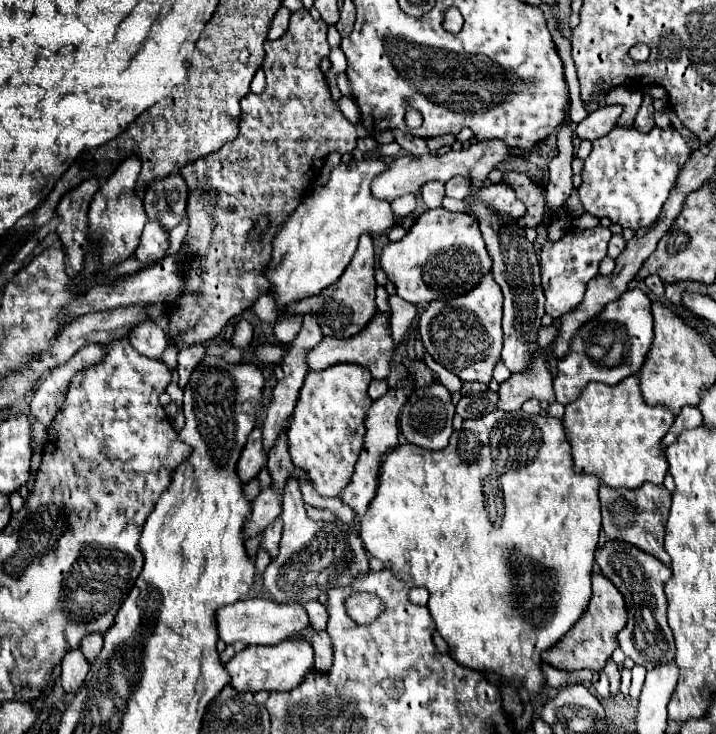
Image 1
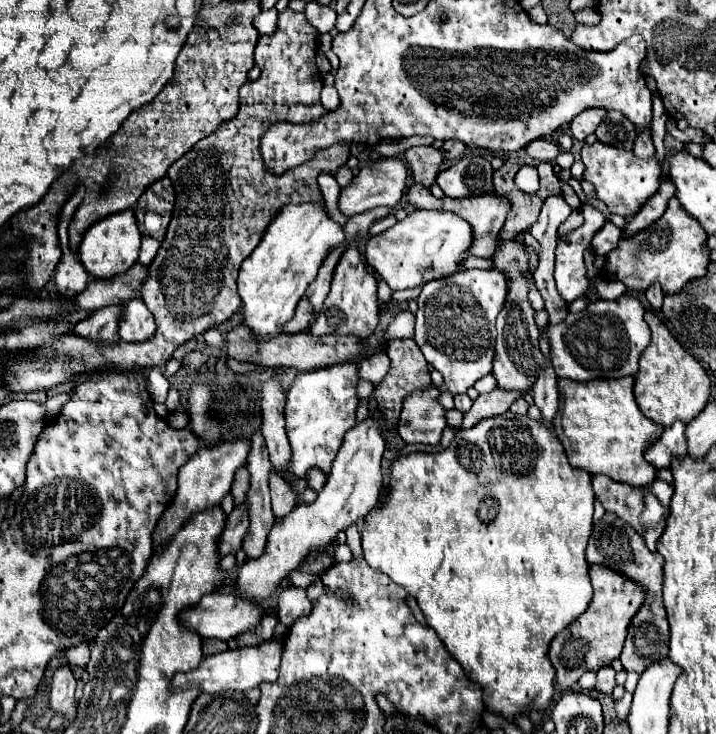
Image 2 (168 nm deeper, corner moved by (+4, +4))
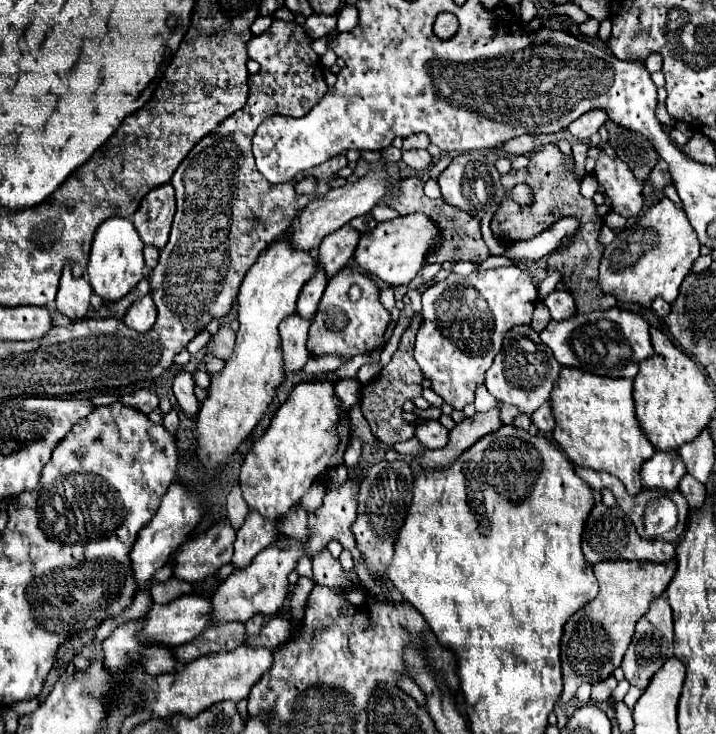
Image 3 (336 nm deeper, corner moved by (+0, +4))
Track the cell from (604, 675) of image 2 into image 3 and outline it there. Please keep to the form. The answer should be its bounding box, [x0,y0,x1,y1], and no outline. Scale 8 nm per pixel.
[591,676,617,702]

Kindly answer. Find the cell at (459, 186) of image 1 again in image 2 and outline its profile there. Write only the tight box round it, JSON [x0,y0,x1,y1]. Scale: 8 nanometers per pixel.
[437,150,493,198]

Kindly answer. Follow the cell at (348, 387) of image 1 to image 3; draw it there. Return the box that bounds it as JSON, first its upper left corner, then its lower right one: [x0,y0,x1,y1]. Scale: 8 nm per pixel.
[239,382,349,518]

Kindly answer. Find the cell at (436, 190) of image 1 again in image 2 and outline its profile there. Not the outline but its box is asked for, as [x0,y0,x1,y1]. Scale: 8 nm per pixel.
[405,146,443,188]

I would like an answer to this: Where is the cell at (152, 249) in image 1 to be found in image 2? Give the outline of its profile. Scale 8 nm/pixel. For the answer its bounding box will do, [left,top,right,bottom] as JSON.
[139,236,159,266]

